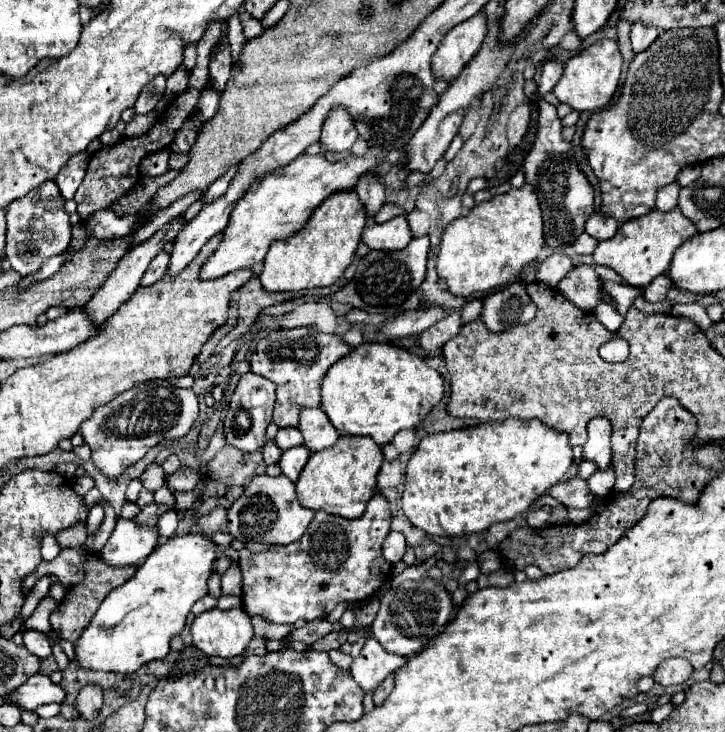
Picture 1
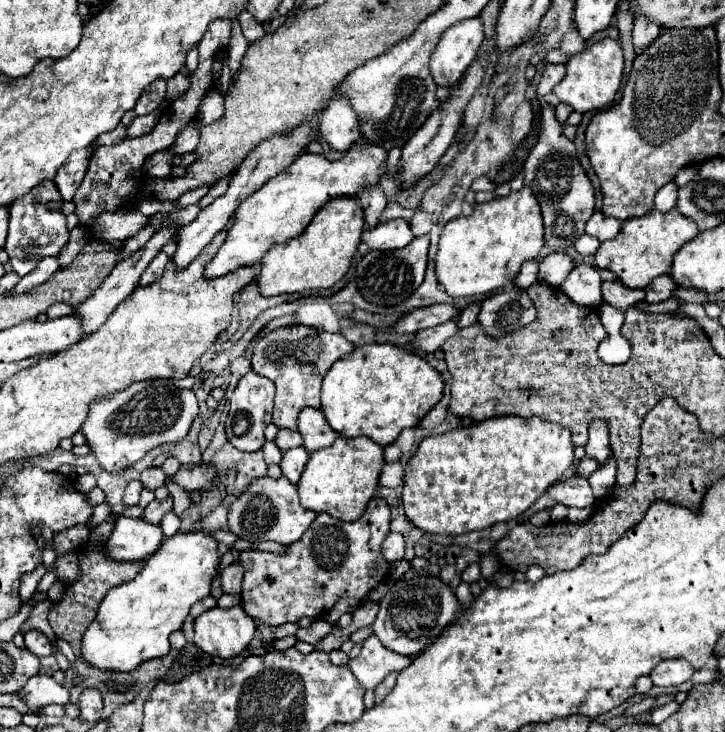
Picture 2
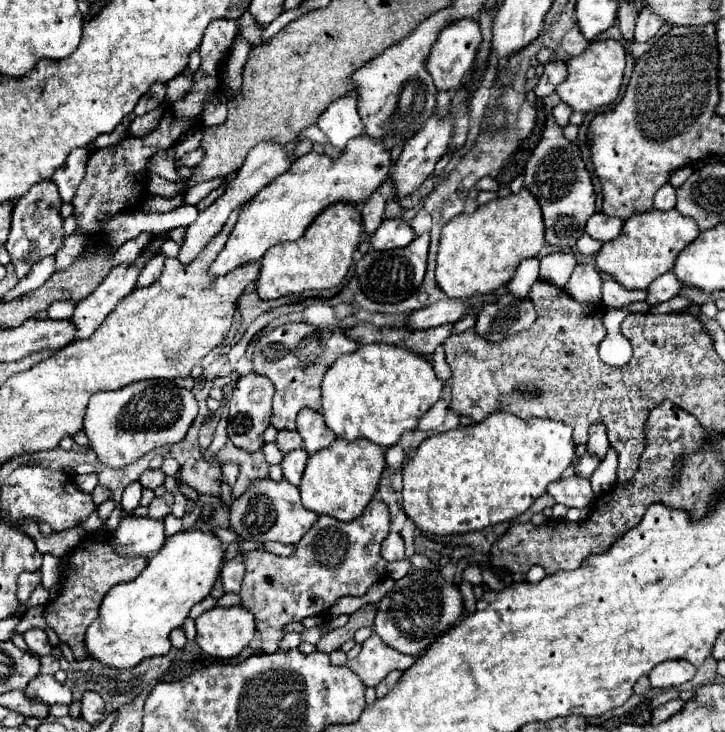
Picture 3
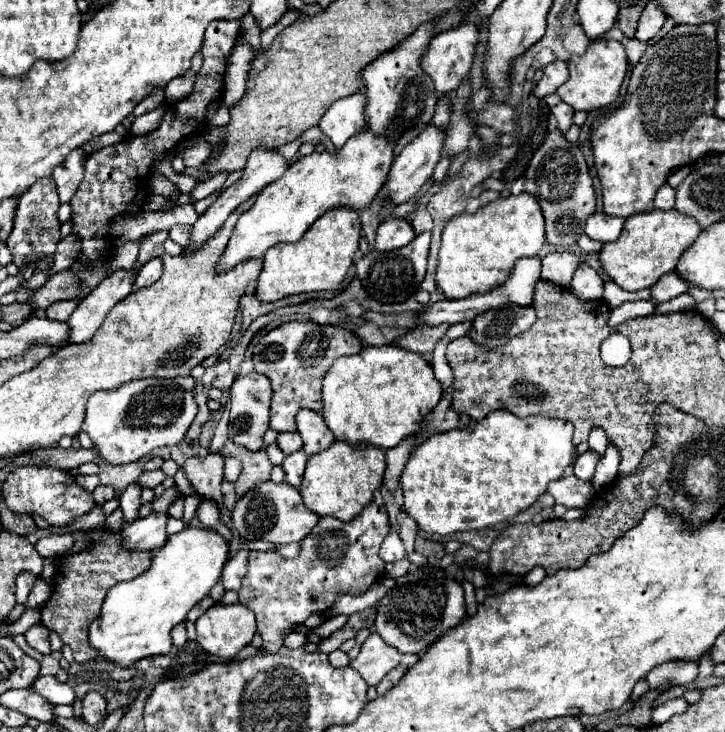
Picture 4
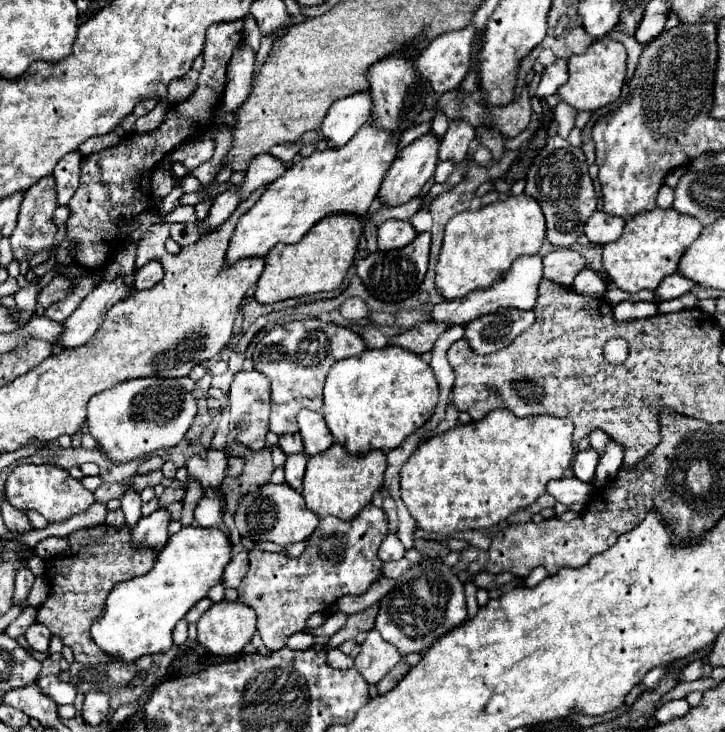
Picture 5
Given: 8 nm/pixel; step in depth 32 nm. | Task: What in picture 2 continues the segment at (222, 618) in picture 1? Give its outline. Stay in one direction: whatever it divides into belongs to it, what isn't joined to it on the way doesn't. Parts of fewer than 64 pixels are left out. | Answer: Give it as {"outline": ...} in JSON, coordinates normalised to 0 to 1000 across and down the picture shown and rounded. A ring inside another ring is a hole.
{"outline":[[[298,828],[268,847],[268,880],[290,896],[323,899],[334,893],[350,872],[350,863],[350,847],[334,828],[314,833]]]}

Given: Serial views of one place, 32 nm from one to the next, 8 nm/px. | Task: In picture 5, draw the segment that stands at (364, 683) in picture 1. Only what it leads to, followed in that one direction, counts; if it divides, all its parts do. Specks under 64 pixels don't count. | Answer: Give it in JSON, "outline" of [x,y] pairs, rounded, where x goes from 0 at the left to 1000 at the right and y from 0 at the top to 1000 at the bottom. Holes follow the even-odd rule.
{"outline":[[[510,861],[497,893],[488,899],[488,913],[502,923],[508,934],[521,934],[535,921],[535,915],[541,915],[552,902],[571,910],[579,899],[579,893],[554,896],[546,883],[530,877],[519,861]]]}

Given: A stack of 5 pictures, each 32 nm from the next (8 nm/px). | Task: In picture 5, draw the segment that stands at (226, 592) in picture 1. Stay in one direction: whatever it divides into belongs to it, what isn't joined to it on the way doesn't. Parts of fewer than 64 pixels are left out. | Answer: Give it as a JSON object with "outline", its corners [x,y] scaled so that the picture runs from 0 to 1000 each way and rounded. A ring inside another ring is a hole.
{"outline":[[[334,751],[326,760],[320,760],[320,765],[314,768],[306,798],[312,803],[331,803],[331,795],[339,781],[342,781],[342,751]]]}

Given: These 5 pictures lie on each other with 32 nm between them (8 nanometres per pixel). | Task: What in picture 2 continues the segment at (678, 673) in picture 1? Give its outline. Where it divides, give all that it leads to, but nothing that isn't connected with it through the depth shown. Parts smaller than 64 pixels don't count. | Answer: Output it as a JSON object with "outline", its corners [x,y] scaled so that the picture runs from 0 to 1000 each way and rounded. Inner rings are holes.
{"outline":[[[927,899],[927,902],[916,902],[910,904],[897,926],[905,937],[935,937],[946,929],[952,929],[957,921],[957,913],[949,907],[949,902],[941,899]]]}

